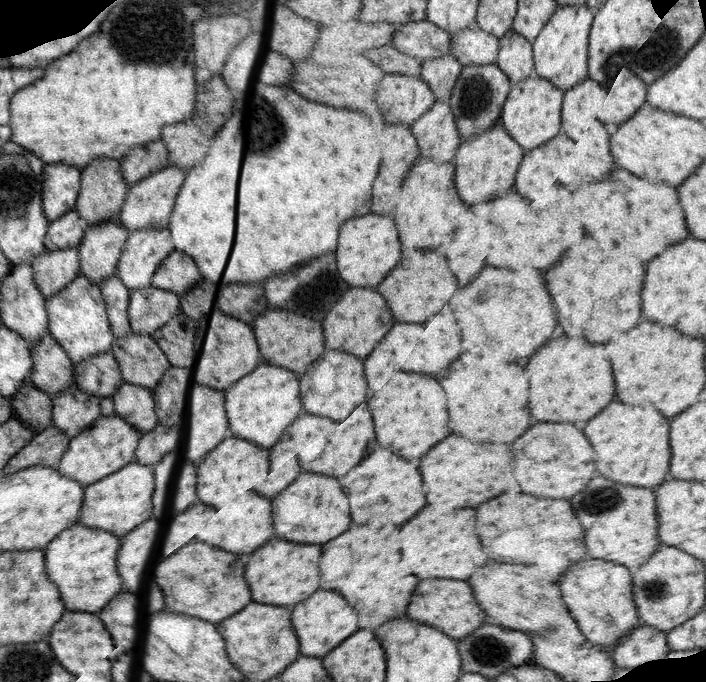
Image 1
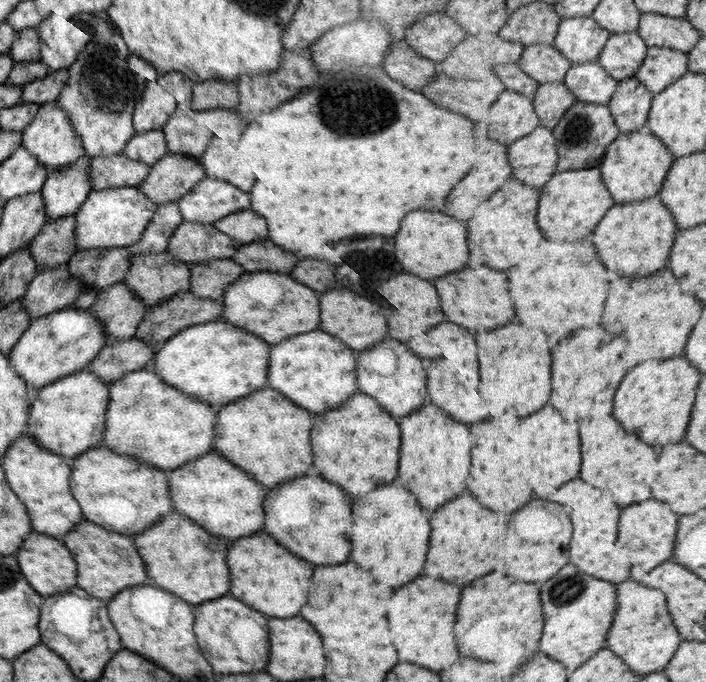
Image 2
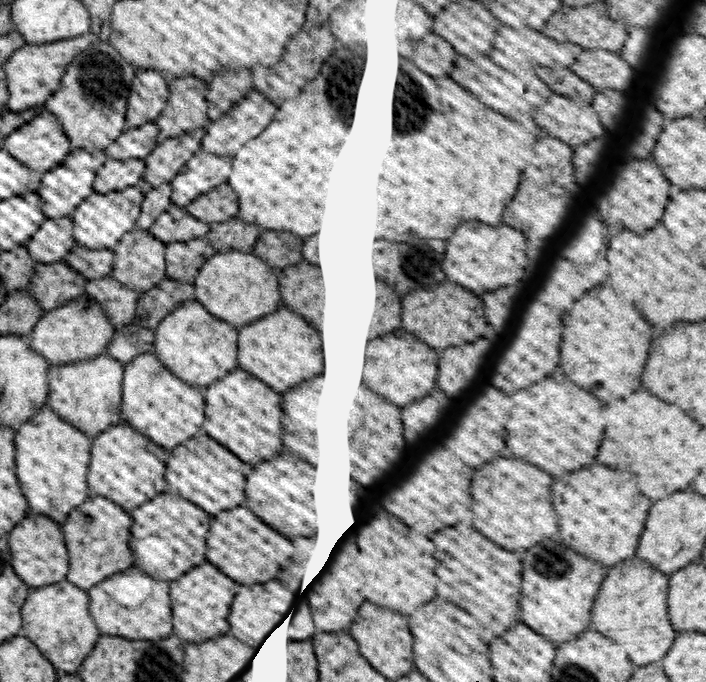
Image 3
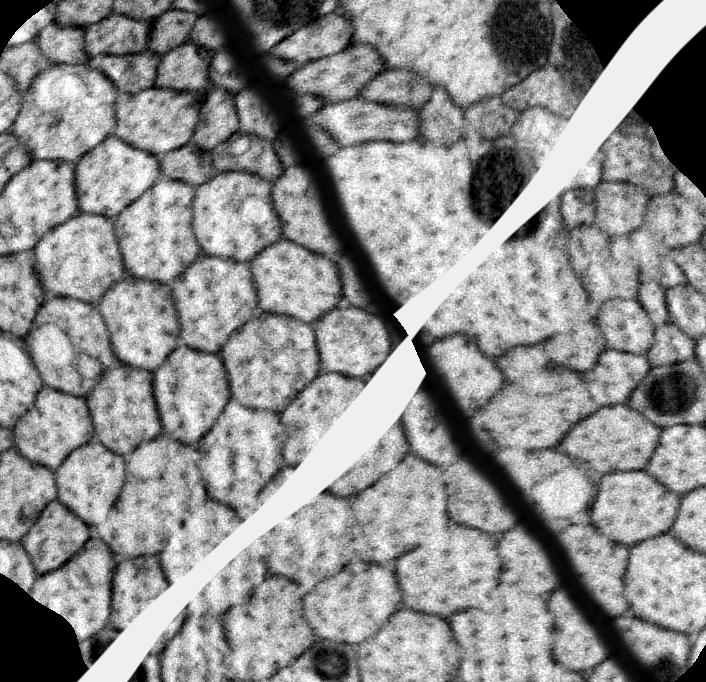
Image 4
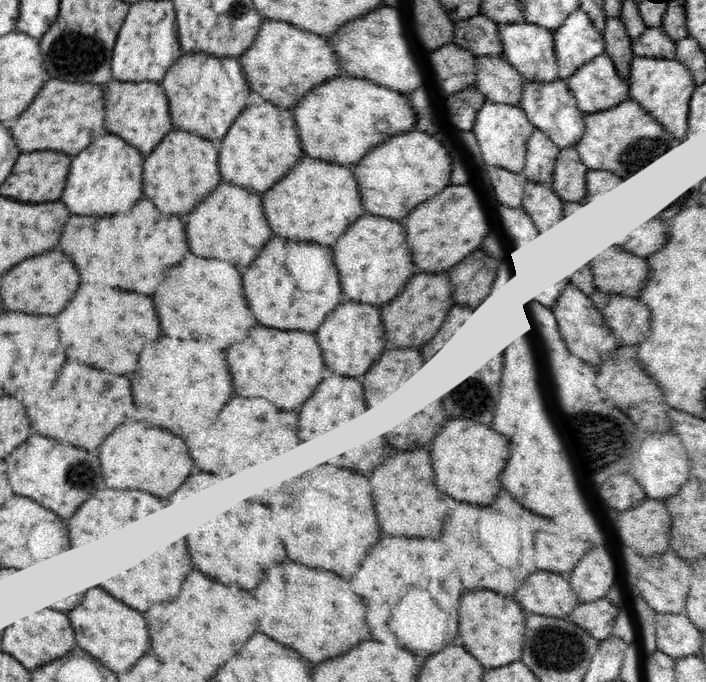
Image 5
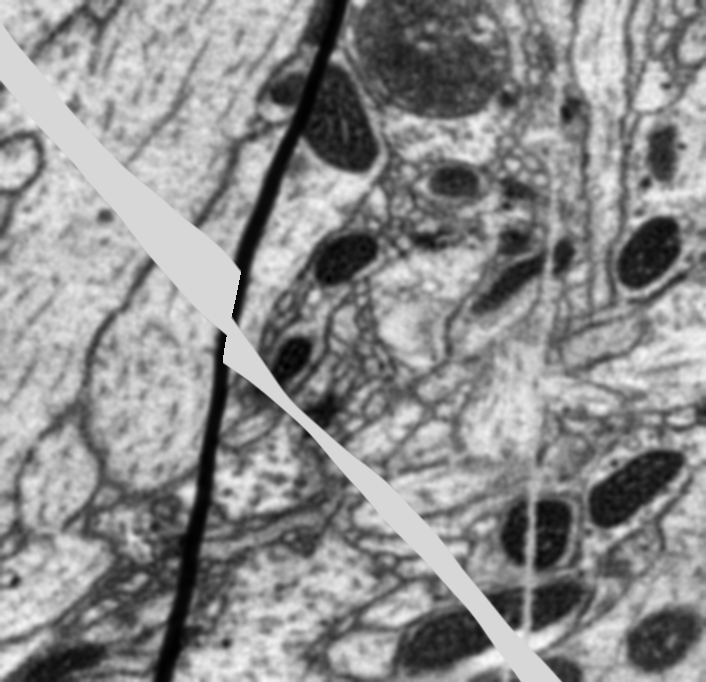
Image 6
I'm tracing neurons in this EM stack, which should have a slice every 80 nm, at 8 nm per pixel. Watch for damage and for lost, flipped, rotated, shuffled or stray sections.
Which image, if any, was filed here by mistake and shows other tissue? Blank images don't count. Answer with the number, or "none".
6

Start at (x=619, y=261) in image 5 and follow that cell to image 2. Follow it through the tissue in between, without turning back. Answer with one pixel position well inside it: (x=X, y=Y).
(x=187, y=135)

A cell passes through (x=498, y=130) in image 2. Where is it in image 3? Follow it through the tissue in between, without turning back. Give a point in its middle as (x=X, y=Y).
(x=571, y=120)

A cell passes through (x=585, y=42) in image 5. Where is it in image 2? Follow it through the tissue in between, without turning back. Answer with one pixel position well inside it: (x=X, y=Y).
(x=20, y=174)

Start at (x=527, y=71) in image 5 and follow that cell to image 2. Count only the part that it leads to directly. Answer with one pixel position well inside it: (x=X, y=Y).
(x=21, y=220)

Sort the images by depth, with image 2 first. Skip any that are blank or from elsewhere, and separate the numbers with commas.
2, 1, 4, 3, 5

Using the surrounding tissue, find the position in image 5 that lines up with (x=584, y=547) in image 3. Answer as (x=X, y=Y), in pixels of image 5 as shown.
(x=88, y=506)

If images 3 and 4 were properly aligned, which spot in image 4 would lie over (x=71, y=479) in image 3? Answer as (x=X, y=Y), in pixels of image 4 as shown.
(x=38, y=224)

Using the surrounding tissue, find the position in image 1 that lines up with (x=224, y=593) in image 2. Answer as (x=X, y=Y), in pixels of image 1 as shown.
(x=247, y=607)

